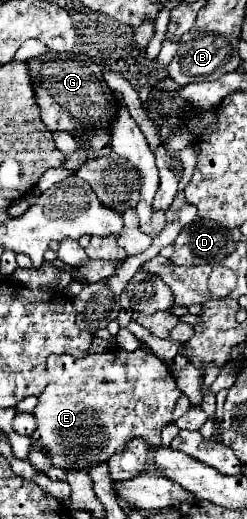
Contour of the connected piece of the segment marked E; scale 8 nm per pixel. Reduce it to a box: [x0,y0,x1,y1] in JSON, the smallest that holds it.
[31,348,181,470]

